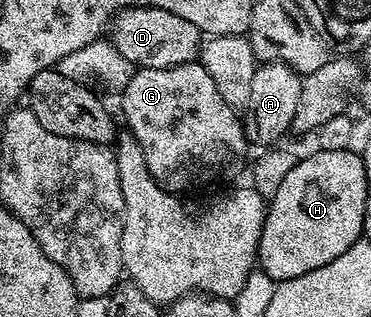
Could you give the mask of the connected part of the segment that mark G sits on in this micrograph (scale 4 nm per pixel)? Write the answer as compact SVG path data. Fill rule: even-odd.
M201 62L185 63L168 69L139 67L135 70L132 79L128 81L127 87L120 92L120 98L122 98L122 115L126 118L125 130L136 137L136 141L144 153L144 165L148 165L148 173L152 173L155 181L161 187L165 187L167 191L171 193L190 191L193 187L202 187L205 183L216 182L217 179L230 179L241 169L242 162L246 159L246 147L248 148L243 120L240 118L239 112L230 107L228 101L224 101L224 97L220 97L220 89L216 89L216 84L212 82L212 77L208 77L208 73L202 68Z

